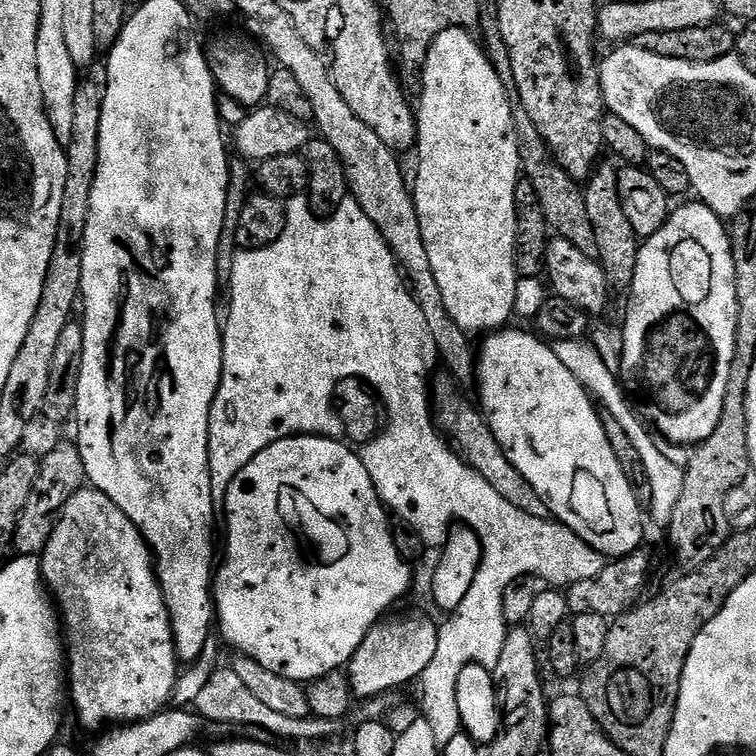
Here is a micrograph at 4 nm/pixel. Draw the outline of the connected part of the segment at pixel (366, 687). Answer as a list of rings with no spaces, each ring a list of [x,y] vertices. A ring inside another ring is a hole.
[[[396,616],[393,620],[381,620],[366,634],[362,646],[358,646],[351,662],[346,665],[353,697],[365,702],[383,697],[383,692],[392,692],[411,680],[419,681],[426,666],[434,659],[438,636],[437,621],[428,616]]]

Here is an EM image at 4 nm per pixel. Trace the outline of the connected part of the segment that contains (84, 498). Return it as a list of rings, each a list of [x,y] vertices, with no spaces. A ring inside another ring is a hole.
[[[91,486],[81,488],[58,513],[58,519],[55,521],[48,544],[42,553],[42,571],[45,585],[58,605],[58,612],[62,617],[63,627],[66,629],[66,680],[70,685],[70,704],[76,707],[77,718],[86,727],[99,729],[101,726],[134,724],[138,720],[148,720],[151,716],[157,716],[159,712],[165,711],[169,707],[168,699],[176,688],[176,675],[179,674],[181,665],[176,655],[172,619],[168,613],[164,591],[160,588],[160,578],[154,567],[152,550],[145,542],[144,535],[134,526],[134,522],[130,522],[130,518],[126,518],[126,514],[122,514],[122,510],[118,510],[118,506],[114,506],[114,502],[106,498],[106,494],[102,494]]]

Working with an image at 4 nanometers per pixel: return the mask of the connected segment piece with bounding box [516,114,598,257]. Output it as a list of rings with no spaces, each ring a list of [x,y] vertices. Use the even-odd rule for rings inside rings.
[[[523,114],[516,117],[516,133],[518,134],[518,154],[523,175],[538,190],[538,202],[542,202],[542,210],[548,219],[548,227],[559,239],[574,242],[578,250],[587,256],[598,257],[598,238],[594,238],[594,226],[590,226],[590,214],[586,214],[586,202],[581,185],[552,156],[547,142],[538,134],[538,126]]]

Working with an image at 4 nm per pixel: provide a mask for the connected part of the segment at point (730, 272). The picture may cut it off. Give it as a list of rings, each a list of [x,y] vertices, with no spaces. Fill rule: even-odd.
[[[695,203],[684,204],[677,212],[675,209],[662,230],[641,243],[630,289],[632,297],[622,323],[624,358],[619,371],[623,383],[648,403],[647,419],[654,428],[656,423],[655,431],[672,444],[689,446],[710,438],[714,426],[718,426],[718,418],[722,418],[722,401],[726,398],[726,382],[730,382],[738,326],[738,294],[729,229],[707,204]]]

